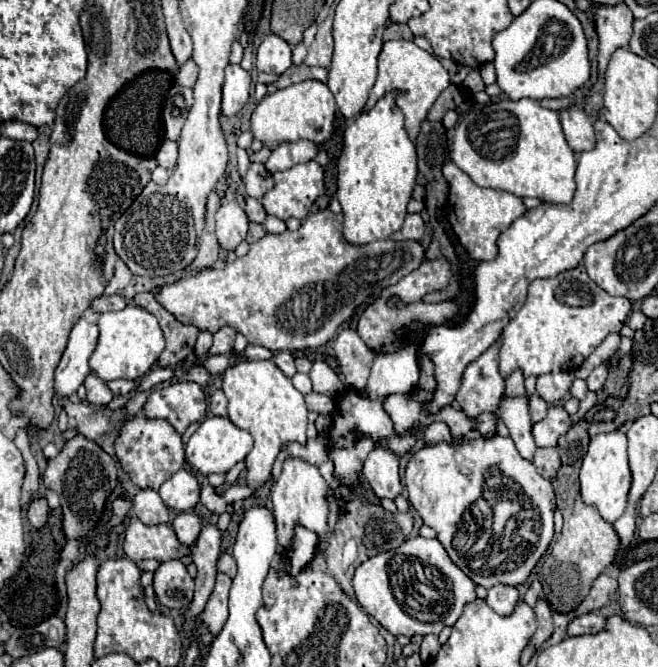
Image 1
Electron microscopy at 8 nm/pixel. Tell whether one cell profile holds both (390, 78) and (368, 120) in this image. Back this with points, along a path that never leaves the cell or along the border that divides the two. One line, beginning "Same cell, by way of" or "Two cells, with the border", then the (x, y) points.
Two cells, with the border (364, 110), (372, 109), (375, 103), (390, 90), (399, 90), (401, 94), (396, 98), (396, 102), (399, 109), (403, 112), (407, 133)

